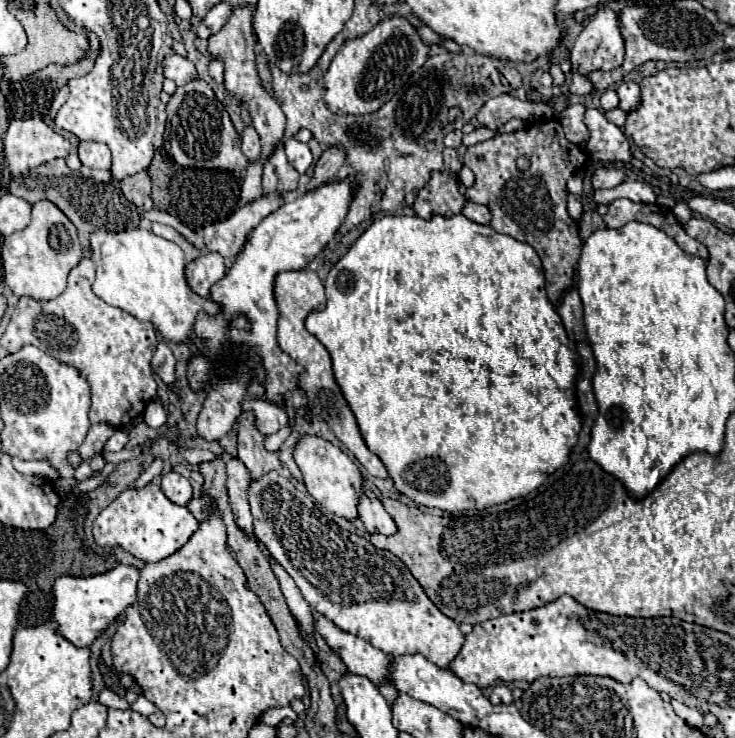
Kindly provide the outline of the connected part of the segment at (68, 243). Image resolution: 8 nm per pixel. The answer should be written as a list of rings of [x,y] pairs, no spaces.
[[[43,200],[33,206],[29,226],[5,238],[1,258],[5,268],[5,284],[13,290],[13,294],[17,298],[29,296],[37,302],[45,302],[57,298],[65,290],[69,272],[83,258],[83,248],[79,246],[77,230],[69,218],[55,204]]]

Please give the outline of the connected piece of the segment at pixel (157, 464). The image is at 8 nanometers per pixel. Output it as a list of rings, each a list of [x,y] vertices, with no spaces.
[[[155,460],[155,462],[153,462],[153,464],[151,464],[151,466],[149,466],[141,476],[139,476],[139,478],[137,478],[129,488],[137,488],[137,490],[141,490],[141,488],[147,486],[147,484],[157,476],[157,474],[161,474],[161,460]]]

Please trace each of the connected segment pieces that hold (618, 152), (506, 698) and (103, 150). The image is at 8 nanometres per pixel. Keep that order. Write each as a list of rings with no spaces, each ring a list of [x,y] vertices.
[[[601,118],[601,120],[585,120],[585,126],[589,128],[587,150],[591,158],[601,160],[603,164],[631,160],[629,142],[615,124]]]
[[[497,686],[497,688],[493,688],[491,702],[493,702],[493,704],[509,704],[509,702],[513,702],[513,698],[511,698],[511,690],[507,690],[505,686]]]
[[[79,142],[79,160],[83,166],[109,170],[111,168],[111,150],[101,142]]]

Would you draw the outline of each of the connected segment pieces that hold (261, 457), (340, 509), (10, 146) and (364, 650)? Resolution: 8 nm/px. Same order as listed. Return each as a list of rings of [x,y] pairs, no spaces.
[[[241,414],[237,420],[239,428],[239,460],[247,466],[251,480],[261,478],[263,474],[277,470],[281,466],[279,458],[275,452],[267,452],[263,448],[265,436],[257,432],[253,426],[253,416],[251,414]]]
[[[303,434],[299,436],[295,448],[293,448],[293,458],[303,474],[303,482],[307,492],[329,512],[343,516],[347,520],[357,518],[357,500],[361,496],[361,472],[355,466],[355,462],[337,446],[331,442],[319,438],[319,436],[309,436]]]
[[[11,120],[5,134],[5,154],[9,158],[11,174],[45,164],[73,150],[71,142],[55,134],[43,120]]]
[[[313,612],[313,628],[317,634],[323,636],[327,646],[351,674],[365,676],[371,682],[387,680],[387,654],[373,648],[367,640],[339,630],[339,626],[335,626],[329,618],[323,618],[323,614],[319,612]]]

